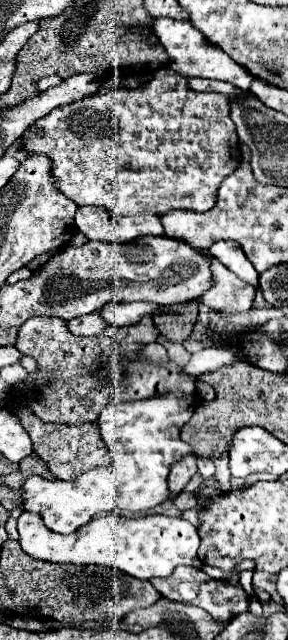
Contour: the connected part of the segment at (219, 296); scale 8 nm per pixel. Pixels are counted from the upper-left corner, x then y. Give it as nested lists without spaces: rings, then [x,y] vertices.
[[[213,256],[211,270],[213,270],[213,288],[209,288],[197,302],[207,304],[217,312],[245,312],[251,308],[255,300],[255,288],[247,286],[241,278],[235,278],[227,266],[217,262]]]

